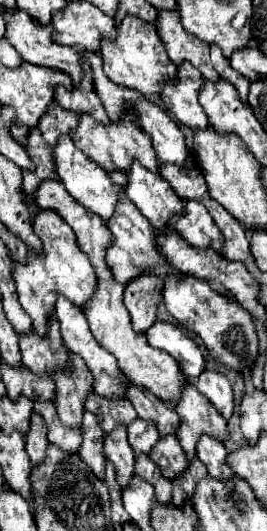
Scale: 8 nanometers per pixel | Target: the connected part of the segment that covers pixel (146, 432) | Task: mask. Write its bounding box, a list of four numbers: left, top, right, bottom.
[127,418,159,456]

